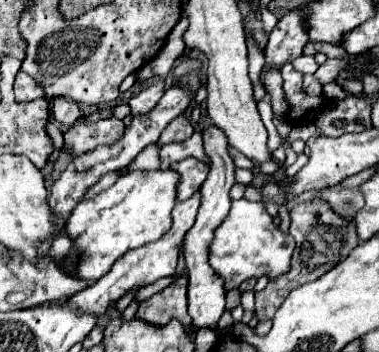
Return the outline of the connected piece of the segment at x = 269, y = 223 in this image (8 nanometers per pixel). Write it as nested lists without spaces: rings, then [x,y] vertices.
[[[236,200],[232,202],[228,218],[218,226],[216,238],[210,244],[210,266],[224,278],[226,290],[238,288],[248,278],[270,276],[276,278],[290,268],[294,240],[280,232],[274,218],[266,212],[262,202]]]

